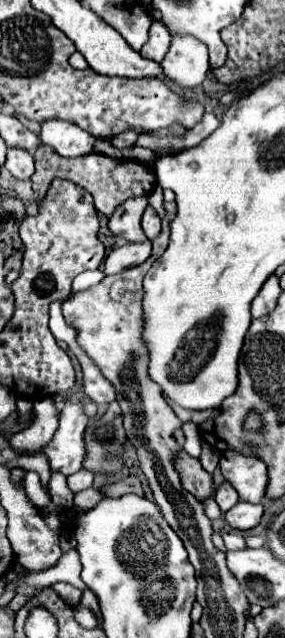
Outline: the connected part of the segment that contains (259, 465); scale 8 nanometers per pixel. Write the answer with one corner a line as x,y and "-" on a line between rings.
225,452
219,464
223,478
235,486
243,502
259,504
267,488
267,466
255,456
241,456
237,452

